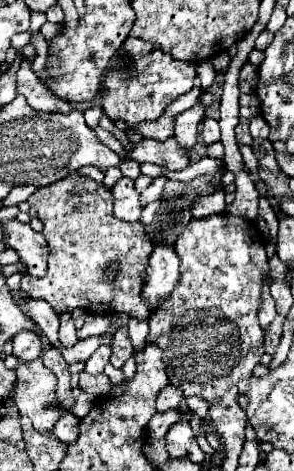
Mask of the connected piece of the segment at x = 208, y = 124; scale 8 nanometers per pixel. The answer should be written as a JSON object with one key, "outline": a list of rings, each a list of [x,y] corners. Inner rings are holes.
{"outline":[[[206,117],[202,121],[202,139],[204,139],[206,145],[220,141],[220,125],[214,117]]]}

